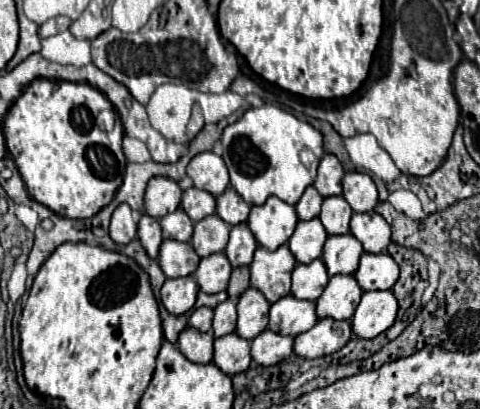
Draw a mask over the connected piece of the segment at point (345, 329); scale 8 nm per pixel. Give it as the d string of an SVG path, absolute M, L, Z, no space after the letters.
M319 319L309 331L295 337L293 351L305 359L317 359L339 351L351 339L351 321Z

